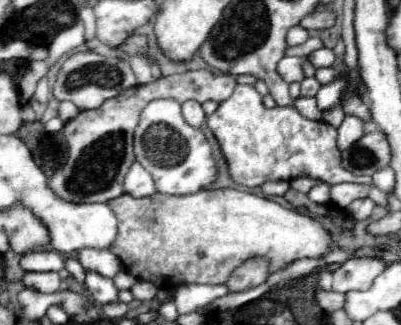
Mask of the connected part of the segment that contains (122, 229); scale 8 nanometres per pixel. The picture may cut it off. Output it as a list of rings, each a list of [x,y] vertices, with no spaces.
[[[204,189],[194,195],[180,195],[180,197],[154,193],[142,199],[124,193],[108,201],[108,205],[118,217],[118,235],[108,249],[120,257],[124,269],[130,271],[136,279],[152,281],[158,287],[176,287],[182,283],[220,285],[228,281],[230,273],[244,259],[254,255],[268,257],[272,263],[270,271],[278,271],[296,259],[302,257],[318,259],[326,255],[330,251],[330,241],[332,241],[332,237],[312,217],[300,215],[292,209],[284,209],[282,205],[266,197],[258,197],[250,191],[240,191],[240,189]]]

